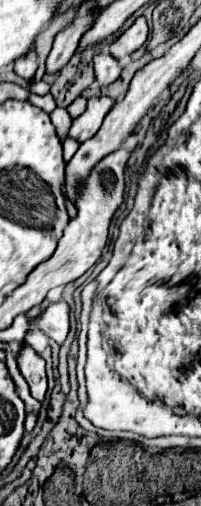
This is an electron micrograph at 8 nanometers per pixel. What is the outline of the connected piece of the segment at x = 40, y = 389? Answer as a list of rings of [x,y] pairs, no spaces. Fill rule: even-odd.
[[[20,344],[20,350],[16,354],[16,362],[18,362],[18,370],[24,376],[24,380],[30,386],[30,394],[42,402],[44,394],[46,394],[46,370],[44,370],[44,360],[28,346],[28,344]]]

